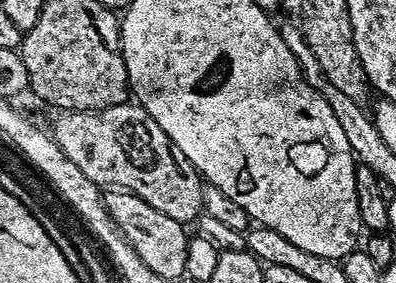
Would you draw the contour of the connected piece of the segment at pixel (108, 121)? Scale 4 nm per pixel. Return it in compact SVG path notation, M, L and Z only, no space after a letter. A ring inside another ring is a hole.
M129 101L101 111L66 111L57 116L56 124L50 127L52 138L56 140L62 153L66 153L66 157L70 157L70 161L74 161L74 165L78 165L78 169L82 169L86 177L90 177L90 181L94 181L102 189L134 193L142 197L146 205L158 209L158 213L166 213L166 217L174 217L174 221L179 223L188 225L200 218L204 210L202 193L205 189L200 172L185 157L182 149L172 144L158 121L154 121L154 117L150 117L150 113L146 113L146 109L139 103Z

